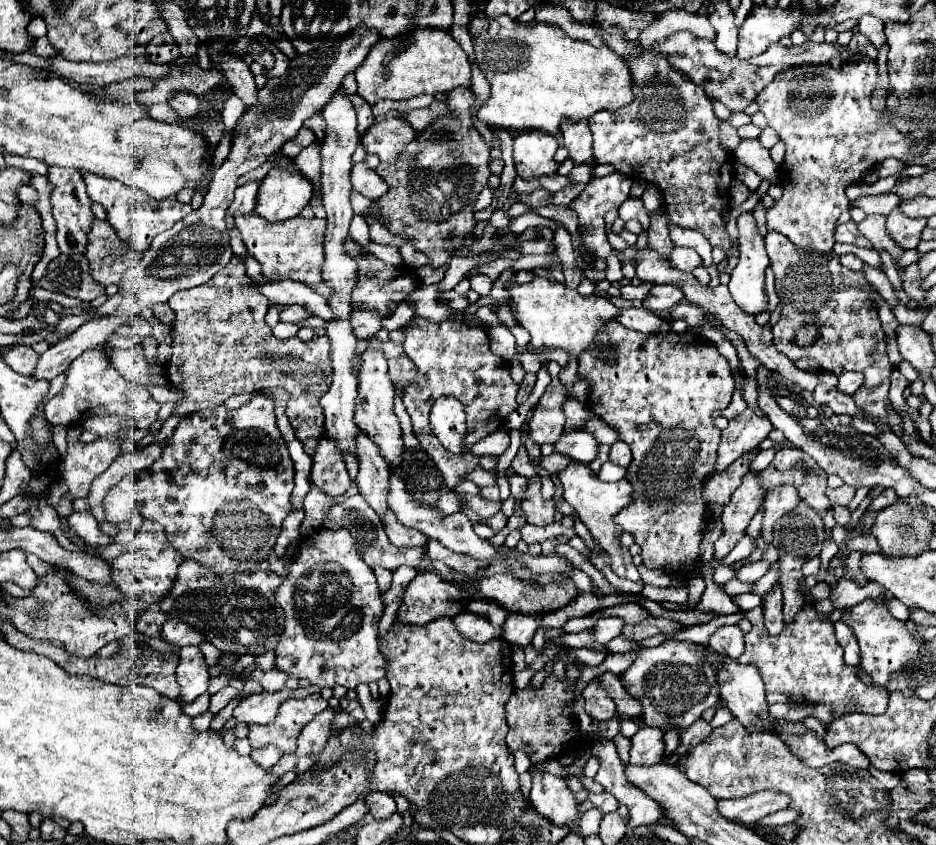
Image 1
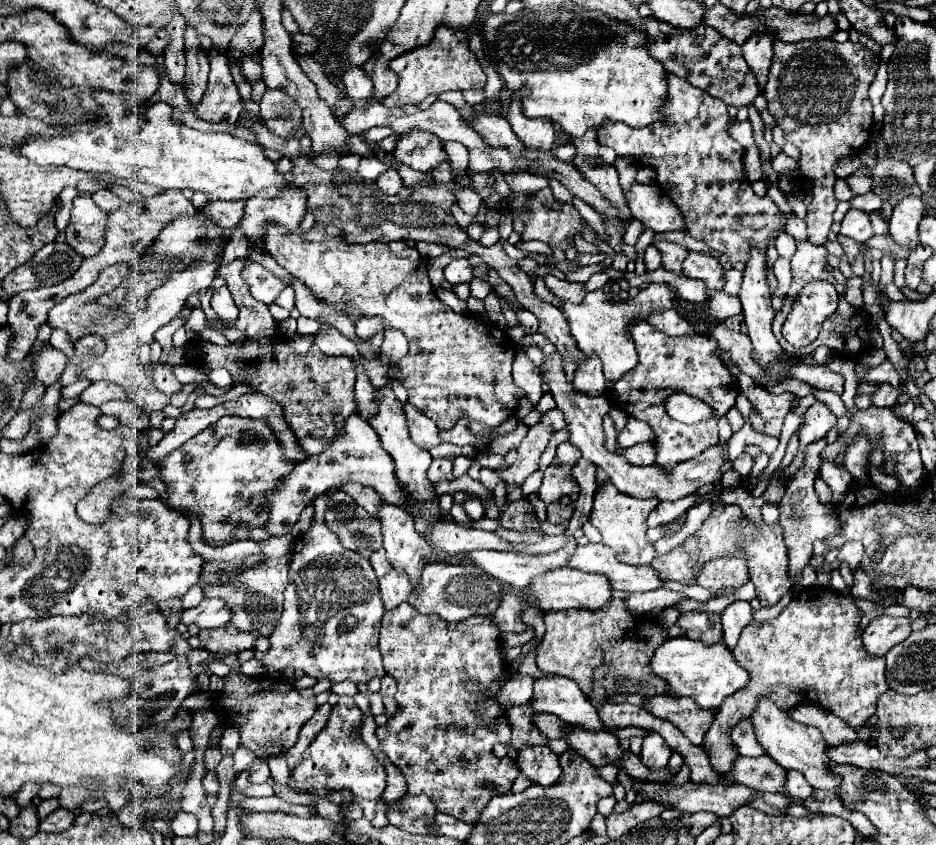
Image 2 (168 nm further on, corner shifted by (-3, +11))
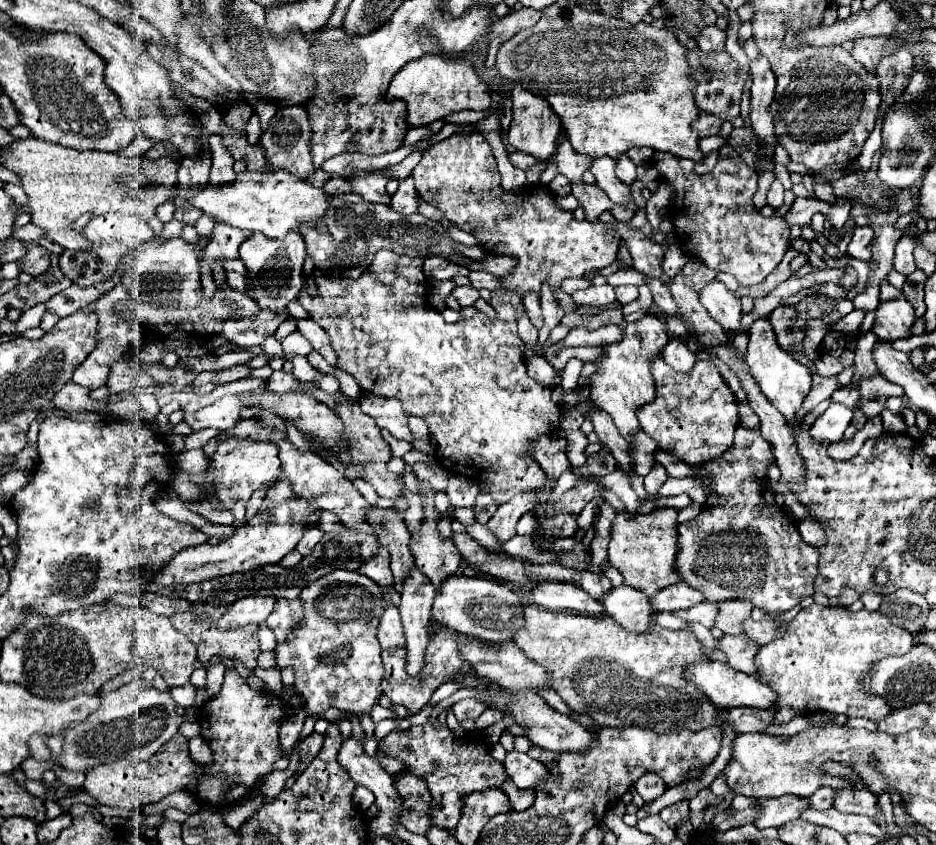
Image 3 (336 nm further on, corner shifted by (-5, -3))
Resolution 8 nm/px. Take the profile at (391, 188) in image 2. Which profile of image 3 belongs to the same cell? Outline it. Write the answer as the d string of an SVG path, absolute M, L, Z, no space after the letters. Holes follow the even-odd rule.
M411 182L411 188L405 192L405 190L397 190L393 196L391 196L391 208L397 210L399 214L413 214L417 212L417 190Z

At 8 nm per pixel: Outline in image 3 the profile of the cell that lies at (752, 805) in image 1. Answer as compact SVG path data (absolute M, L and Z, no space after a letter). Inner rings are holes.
M823 786L813 796L809 796L809 806L815 810L827 810L831 808L831 798L833 798L833 790Z

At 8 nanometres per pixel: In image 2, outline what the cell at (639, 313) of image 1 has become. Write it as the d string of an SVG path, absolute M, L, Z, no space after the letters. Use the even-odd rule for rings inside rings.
M665 310L665 312L653 312L647 320L657 330L669 334L669 336L683 336L683 334L695 334L691 322L685 320L685 316L677 314L677 310Z

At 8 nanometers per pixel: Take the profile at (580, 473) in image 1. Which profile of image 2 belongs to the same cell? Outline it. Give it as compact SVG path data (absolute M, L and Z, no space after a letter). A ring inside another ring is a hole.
M609 482L605 488L597 490L595 506L593 506L589 522L601 530L603 544L615 550L617 560L621 560L623 564L631 564L631 566L649 566L657 554L655 554L653 544L645 538L645 532L647 532L645 520L657 504L659 504L657 498L639 500L639 498L627 496Z

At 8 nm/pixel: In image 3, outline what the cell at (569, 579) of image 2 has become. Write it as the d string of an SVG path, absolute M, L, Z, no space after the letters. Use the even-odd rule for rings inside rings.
M621 584L605 592L599 602L605 614L611 616L615 624L623 626L625 630L647 630L647 626L653 624L653 610L647 604L647 596L635 588Z

